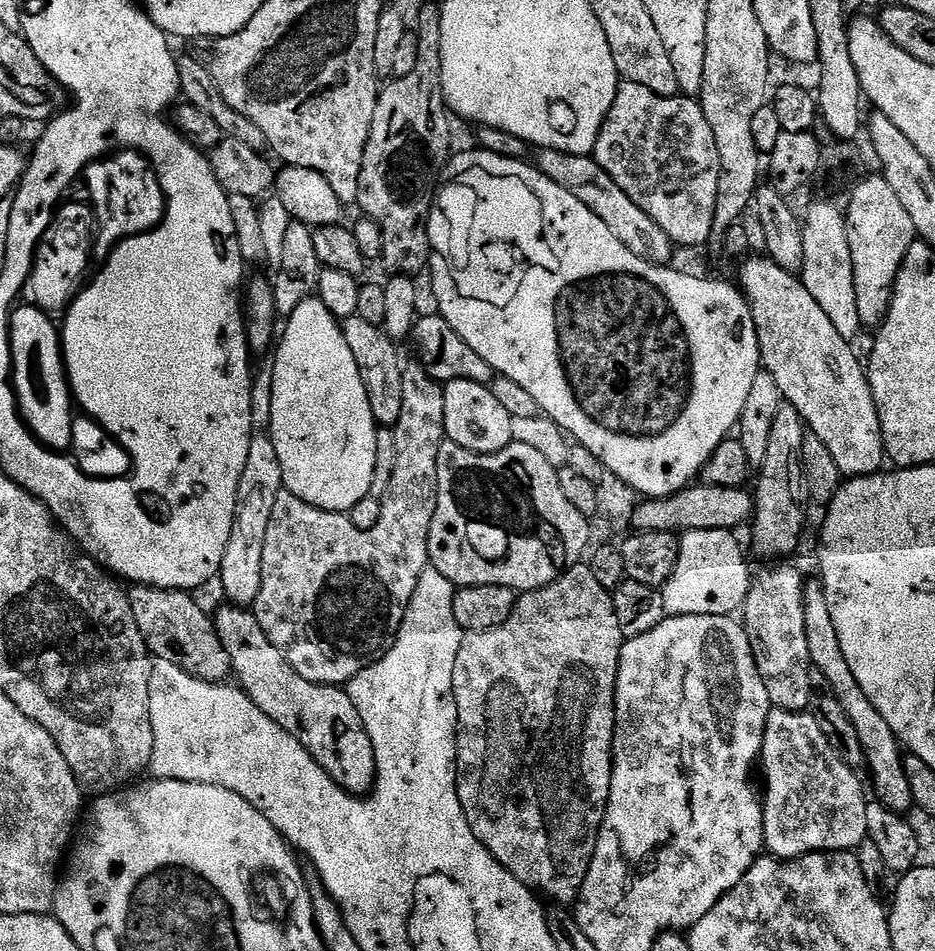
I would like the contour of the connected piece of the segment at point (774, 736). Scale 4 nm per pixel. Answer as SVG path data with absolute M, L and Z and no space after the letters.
M773 708L766 722L760 760L768 787L762 792L767 855L797 860L811 852L850 852L867 841L869 797L864 797L864 788L856 777L859 775L834 755L811 714Z

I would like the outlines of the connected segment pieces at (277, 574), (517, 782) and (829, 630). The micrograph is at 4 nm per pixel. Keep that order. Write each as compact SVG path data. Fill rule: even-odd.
M410 362L404 364L404 377L402 378L402 414L394 426L396 433L396 445L398 446L398 458L394 461L394 474L390 478L388 493L384 495L381 506L381 518L372 530L358 530L354 526L348 514L342 512L324 512L320 508L310 506L302 502L294 494L287 490L278 494L278 502L274 502L274 514L270 518L270 527L266 530L266 546L262 548L262 590L258 592L258 598L254 605L254 611L258 618L258 626L278 646L283 654L285 662L294 669L302 678L306 678L315 684L331 684L333 686L347 685L362 670L370 665L377 664L387 652L392 649L396 635L400 632L402 618L410 606L410 598L414 598L414 590L418 586L418 578L422 578L424 569L429 567L428 539L430 538L430 526L434 522L434 510L438 502L438 450L446 442L444 423L446 422L446 398L444 397L444 384L432 380L423 364Z
M581 562L568 569L563 576L560 576L553 584L548 585L548 587L535 588L532 592L523 593L523 595L517 599L514 614L510 614L510 618L506 618L506 622L502 622L502 626L498 626L494 630L486 630L485 632L465 632L462 638L462 646L458 646L458 658L454 658L454 686L452 687L452 697L456 703L456 709L458 710L458 722L456 723L456 789L458 790L458 798L462 802L462 810L466 814L466 822L470 826L474 838L478 838L478 842L482 842L482 846L486 850L490 850L492 857L500 863L507 872L514 874L514 878L518 878L518 882L522 882L527 888L531 888L533 892L539 894L541 897L549 896L550 899L557 900L557 902L560 903L557 905L560 906L575 905L576 898L580 894L582 882L586 882L588 867L594 858L594 850L596 849L596 835L600 833L600 827L604 821L606 806L610 798L612 743L614 742L614 730L616 729L616 683L618 682L620 651L622 650L625 639L622 634L622 626L618 626L618 614L614 614L612 592L598 583L598 578L594 578L591 567L589 567L587 563Z
M805 579L804 610L806 643L810 646L812 667L822 673L825 681L830 685L830 695L842 706L842 710L846 710L846 718L850 718L850 726L854 726L854 734L858 734L866 772L872 775L872 788L876 791L875 799L891 812L908 814L908 811L913 811L914 805L910 794L910 782L906 782L905 753L902 751L900 741L896 739L894 730L890 730L890 726L886 723L886 718L882 718L882 714L874 710L870 698L862 694L862 686L854 682L854 674L850 674L850 666L846 666L842 646L838 646L838 632L834 630L834 618L830 618L830 606L826 606L823 580Z

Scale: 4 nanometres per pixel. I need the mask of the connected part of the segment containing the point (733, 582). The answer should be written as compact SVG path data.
M694 530L680 536L678 566L662 589L664 610L668 616L732 616L743 609L753 573L748 572L748 560L736 536L735 531L726 530Z

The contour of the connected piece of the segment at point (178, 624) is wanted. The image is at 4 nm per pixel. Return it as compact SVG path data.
M137 584L129 587L127 594L134 610L134 622L138 622L138 630L142 630L142 638L156 660L175 662L182 671L199 680L224 682L232 676L230 654L226 654L226 646L222 646L222 638L218 638L215 619L211 615L207 616L203 606L195 604L189 593L174 592L167 588L148 588L145 584Z

